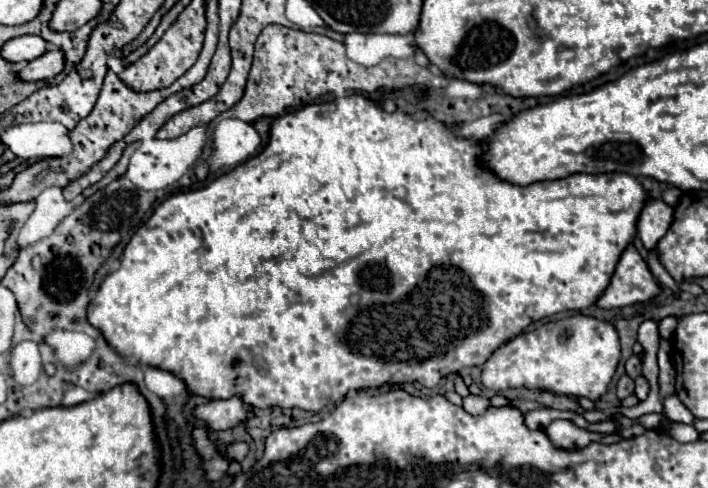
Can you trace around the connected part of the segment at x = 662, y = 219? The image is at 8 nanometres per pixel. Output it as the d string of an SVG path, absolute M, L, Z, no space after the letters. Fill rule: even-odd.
M648 200L638 218L638 236L646 250L652 250L656 243L668 232L672 224L674 210L662 200Z

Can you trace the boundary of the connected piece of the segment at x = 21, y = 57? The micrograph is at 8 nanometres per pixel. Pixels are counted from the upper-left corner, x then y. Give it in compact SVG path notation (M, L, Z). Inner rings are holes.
M28 34L28 36L18 36L12 38L4 44L2 48L2 56L10 62L24 62L24 60L32 60L38 58L40 54L44 54L48 48L48 42L44 42L44 38Z

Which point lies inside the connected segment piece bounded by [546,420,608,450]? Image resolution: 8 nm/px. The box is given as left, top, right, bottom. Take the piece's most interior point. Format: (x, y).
(564, 434)

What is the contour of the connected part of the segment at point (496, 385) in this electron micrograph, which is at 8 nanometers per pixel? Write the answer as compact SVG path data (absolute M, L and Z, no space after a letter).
M572 316L544 324L502 344L482 366L482 384L492 390L532 388L556 394L598 400L616 372L620 360L620 338L612 324L590 316Z

